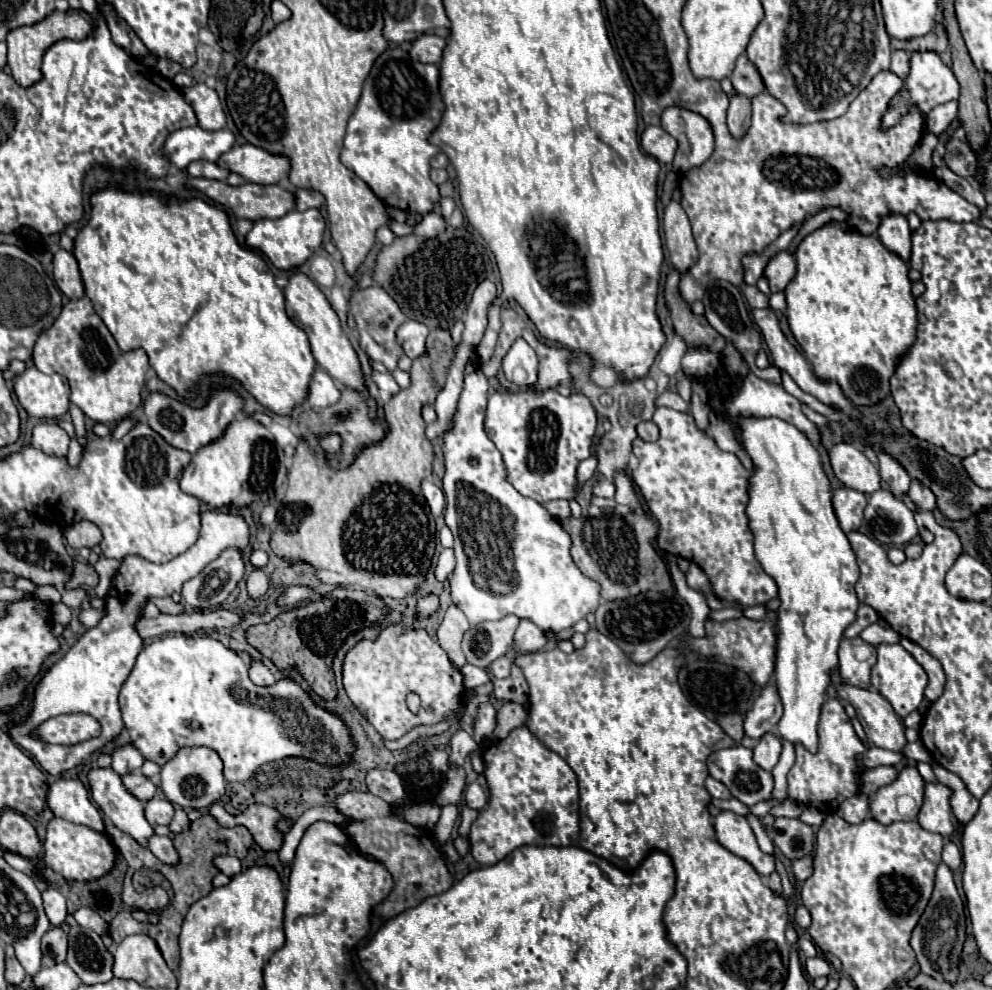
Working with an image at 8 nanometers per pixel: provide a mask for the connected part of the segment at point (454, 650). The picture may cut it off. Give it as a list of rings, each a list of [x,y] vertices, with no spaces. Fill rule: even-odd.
[[[452,609],[450,613],[444,615],[440,627],[438,627],[438,643],[440,647],[448,653],[452,664],[460,670],[466,663],[466,659],[462,649],[460,649],[460,641],[462,641],[462,633],[468,631],[468,623],[462,619],[462,611],[460,609]]]

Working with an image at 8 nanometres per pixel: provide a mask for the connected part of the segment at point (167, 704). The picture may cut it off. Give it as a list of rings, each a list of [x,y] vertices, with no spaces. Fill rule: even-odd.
[[[166,635],[146,645],[120,691],[120,709],[132,743],[144,759],[158,765],[168,763],[184,747],[208,747],[218,753],[224,765],[224,779],[246,781],[254,771],[270,761],[302,757],[324,767],[342,767],[354,761],[356,743],[346,721],[312,699],[292,677],[282,677],[274,685],[258,687],[248,677],[248,667],[240,655],[212,637]]]

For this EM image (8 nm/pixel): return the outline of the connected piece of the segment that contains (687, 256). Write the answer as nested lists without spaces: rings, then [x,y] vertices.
[[[670,201],[662,219],[664,241],[670,251],[670,261],[678,271],[686,271],[698,259],[698,249],[692,237],[692,227],[686,211],[678,201]]]

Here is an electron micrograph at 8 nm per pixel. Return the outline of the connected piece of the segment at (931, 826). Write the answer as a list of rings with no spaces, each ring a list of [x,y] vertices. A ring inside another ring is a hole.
[[[926,783],[924,805],[918,813],[918,823],[932,833],[950,837],[954,831],[952,825],[952,807],[950,807],[952,789],[942,783]]]

